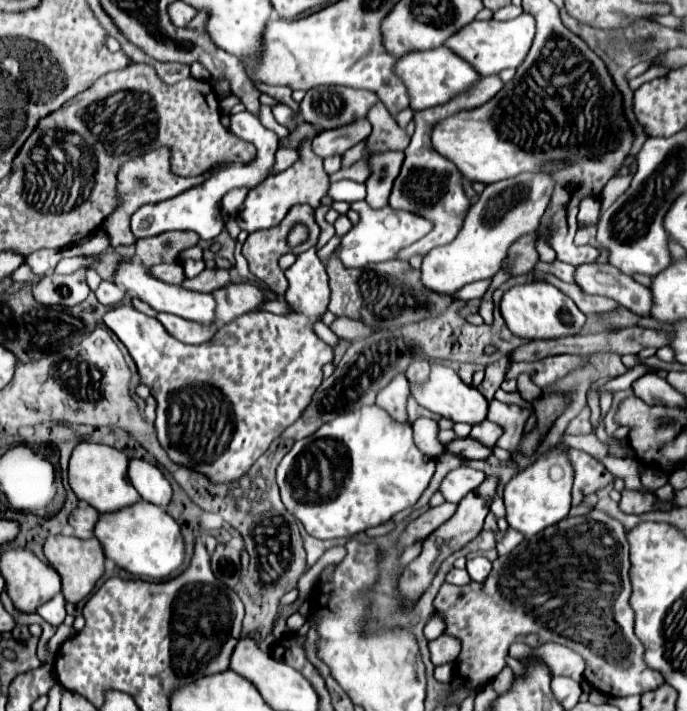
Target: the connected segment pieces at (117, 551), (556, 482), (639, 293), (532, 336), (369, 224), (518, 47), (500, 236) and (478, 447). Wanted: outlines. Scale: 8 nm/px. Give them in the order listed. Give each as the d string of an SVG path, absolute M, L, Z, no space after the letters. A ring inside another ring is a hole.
M144 500L136 506L118 510L116 514L102 514L100 522L96 524L96 538L104 546L106 558L114 560L130 574L152 582L168 580L176 570L182 568L186 556L180 524L164 508Z
M558 444L558 448L554 452L540 456L536 460L536 464L528 466L524 472L516 474L504 488L506 520L508 520L510 528L518 530L524 538L532 538L540 530L564 520L570 512L572 480L574 480L574 472L566 458L564 444Z
M580 264L576 268L576 284L586 294L614 298L620 306L638 316L648 316L652 310L650 288L638 284L632 276L618 272L610 264Z
M526 282L512 286L504 292L500 300L500 312L512 334L528 340L550 340L576 334L586 320L586 316L576 308L576 304L548 282Z
M361 200L351 203L350 207L359 213L360 222L340 240L340 246L334 252L336 258L340 258L346 268L362 268L370 262L392 260L400 248L410 246L412 242L420 240L424 234L432 230L432 224L422 216L408 214L404 210L392 210L390 206L374 210L365 200Z
M522 12L518 18L510 22L476 20L466 28L462 28L456 34L456 38L448 38L446 46L450 46L458 56L466 58L466 62L470 62L482 76L494 76L504 68L518 68L524 62L532 46L534 34L536 34L536 20L530 14Z
M518 174L516 178L488 184L478 202L470 208L456 240L424 256L420 282L424 282L428 290L436 290L436 294L452 296L454 290L470 282L492 278L500 270L510 244L522 234L536 232L552 190L554 180L548 174Z
M460 438L460 440L454 440L452 444L448 444L446 450L456 452L456 454L464 456L466 460L486 460L494 448L484 446L482 442L478 442L474 438Z

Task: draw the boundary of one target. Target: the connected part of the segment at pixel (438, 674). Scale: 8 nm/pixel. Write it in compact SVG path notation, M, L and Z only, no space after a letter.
M448 662L448 664L436 666L436 670L434 670L434 678L440 680L440 682L450 682L450 680L454 678L454 664Z

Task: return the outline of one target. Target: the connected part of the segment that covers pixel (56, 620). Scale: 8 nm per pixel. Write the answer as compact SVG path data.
M58 592L52 600L44 602L38 610L36 610L46 622L58 626L64 622L64 616L66 616L66 610L64 610L64 596Z

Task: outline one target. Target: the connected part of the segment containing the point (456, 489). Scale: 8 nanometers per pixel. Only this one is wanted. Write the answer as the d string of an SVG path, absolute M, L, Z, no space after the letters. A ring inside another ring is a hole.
M460 466L446 474L446 478L440 484L440 492L448 502L458 504L466 496L466 492L474 490L480 484L482 484L482 472L472 470L468 466Z

